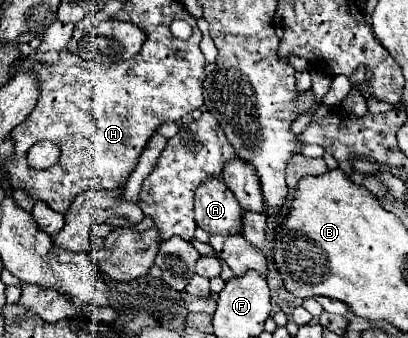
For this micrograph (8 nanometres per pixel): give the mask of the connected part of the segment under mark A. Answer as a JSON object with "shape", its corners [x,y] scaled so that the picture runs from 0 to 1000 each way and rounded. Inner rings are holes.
{"shape":[[[512,527],[478,568],[478,657],[507,692],[591,692],[596,621],[542,527]]]}

